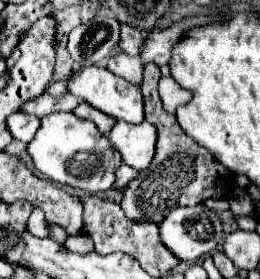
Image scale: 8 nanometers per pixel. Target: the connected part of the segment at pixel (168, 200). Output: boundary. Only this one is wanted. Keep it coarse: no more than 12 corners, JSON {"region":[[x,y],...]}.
{"region":[[158,65],[140,89],[158,129],[156,157],[120,203],[160,223],[174,207],[222,199],[234,175],[186,137],[158,97]]}

